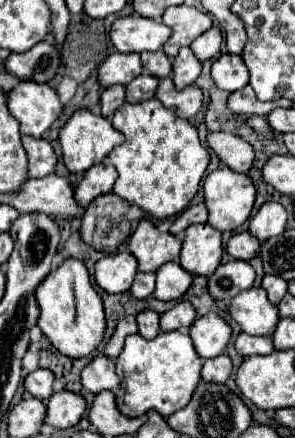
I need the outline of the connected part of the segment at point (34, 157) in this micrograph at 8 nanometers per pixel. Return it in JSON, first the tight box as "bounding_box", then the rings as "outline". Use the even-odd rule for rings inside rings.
{"bounding_box":[23,136,57,178],"outline":[[[23,136],[23,148],[29,156],[29,178],[43,178],[55,172],[57,156],[47,140]]]}

